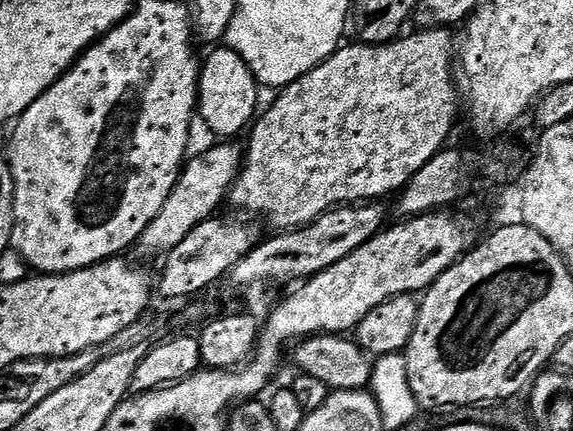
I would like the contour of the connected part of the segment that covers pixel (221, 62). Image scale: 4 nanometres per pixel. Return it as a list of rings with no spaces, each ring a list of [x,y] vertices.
[[[227,47],[213,49],[216,50],[208,58],[206,56],[203,58],[200,67],[198,117],[208,124],[210,132],[220,136],[217,138],[236,139],[244,128],[245,132],[253,124],[257,116],[256,100],[259,99],[261,90],[256,84],[250,67],[246,67],[244,60],[234,50]]]

